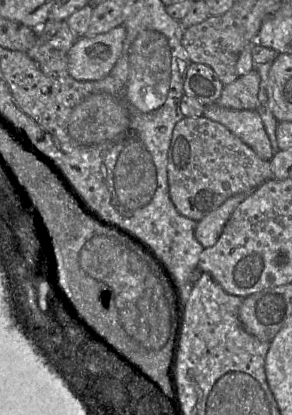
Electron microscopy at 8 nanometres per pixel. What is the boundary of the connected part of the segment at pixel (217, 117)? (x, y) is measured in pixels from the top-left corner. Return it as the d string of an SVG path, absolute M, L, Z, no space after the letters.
M212 103L205 105L203 117L225 126L261 159L272 159L274 152L257 110L233 110Z

